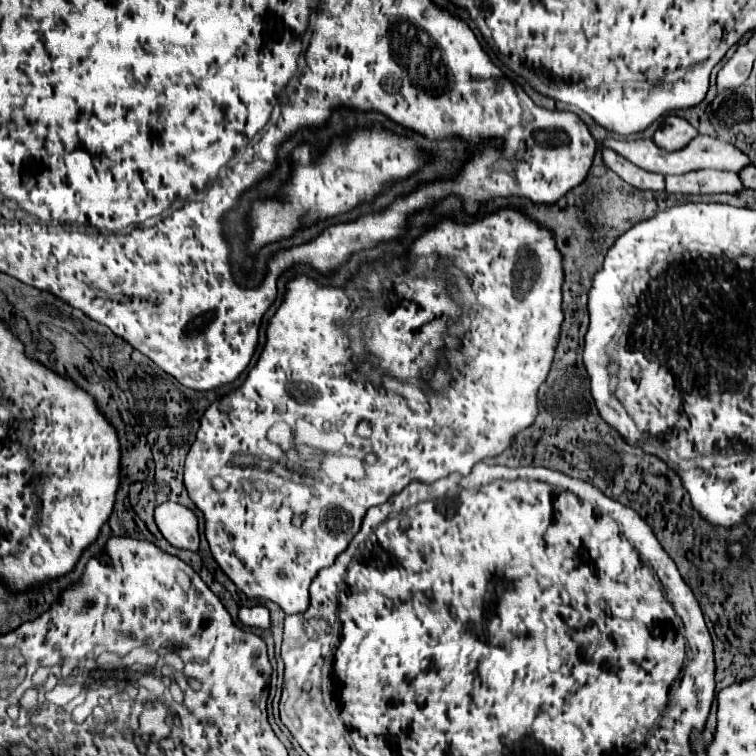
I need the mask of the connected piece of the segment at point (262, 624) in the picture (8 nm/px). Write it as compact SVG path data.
M246 606L240 608L238 612L240 622L244 626L254 626L254 628L270 628L270 612L266 606Z

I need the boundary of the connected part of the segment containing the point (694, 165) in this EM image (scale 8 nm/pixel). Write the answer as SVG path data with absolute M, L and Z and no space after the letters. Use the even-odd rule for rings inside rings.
M696 136L686 148L676 150L676 152L666 152L662 148L658 148L652 140L604 140L606 148L616 150L618 154L622 154L624 158L628 158L630 162L634 162L636 166L648 170L648 172L658 172L658 174L686 174L692 170L700 170L700 168L714 168L714 170L732 170L732 172L740 172L744 166L750 164L750 158L736 148L734 144L722 142L718 138L712 136Z

